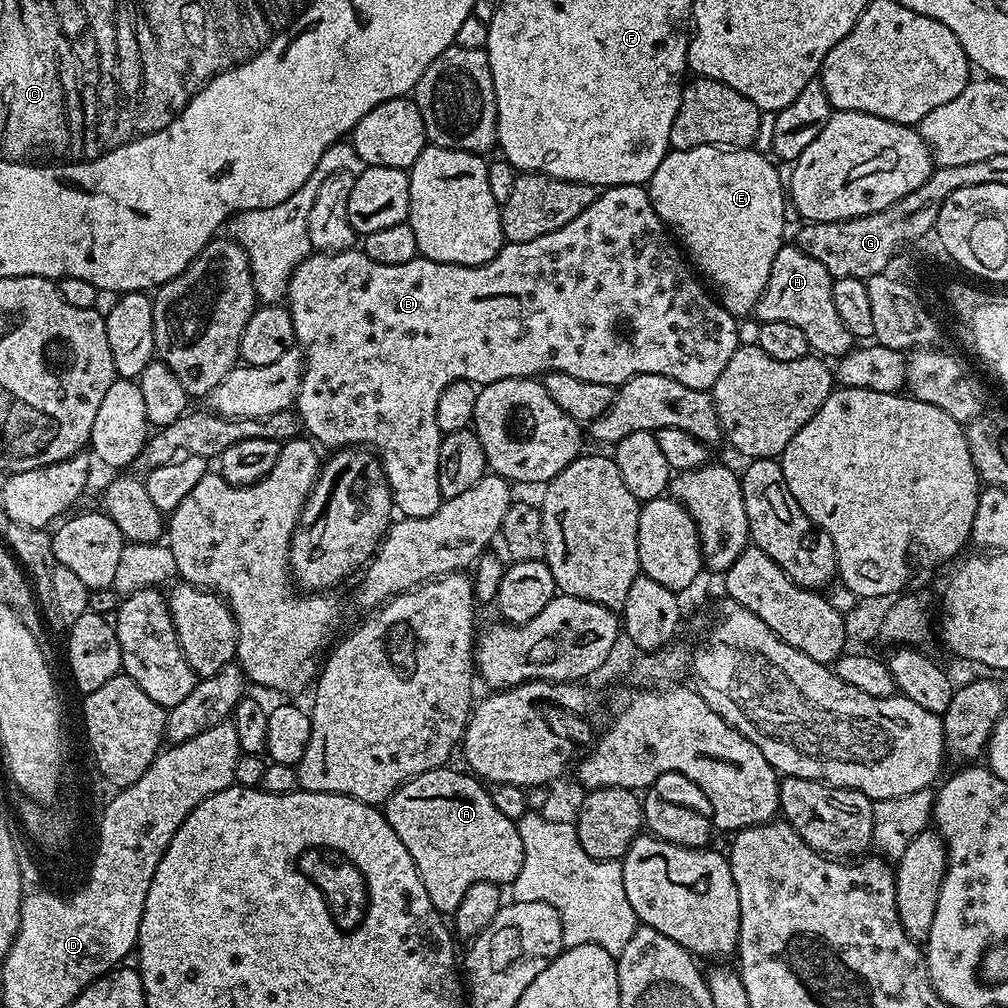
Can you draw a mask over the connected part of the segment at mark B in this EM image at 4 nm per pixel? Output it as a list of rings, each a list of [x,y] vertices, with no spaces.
[[[620,184],[616,188],[603,189],[597,195],[596,201],[586,206],[586,210],[582,210],[582,214],[578,214],[574,222],[566,222],[566,226],[550,234],[542,234],[542,238],[534,238],[530,242],[505,243],[495,258],[478,266],[439,264],[423,258],[402,262],[398,266],[386,266],[382,262],[374,262],[374,258],[367,256],[363,250],[313,251],[292,272],[286,297],[286,307],[294,322],[296,344],[306,357],[300,393],[296,395],[294,408],[295,411],[300,411],[300,420],[309,432],[305,433],[317,445],[329,444],[329,449],[332,450],[363,446],[375,453],[380,465],[384,467],[384,477],[388,479],[388,488],[392,491],[395,511],[400,512],[401,517],[430,518],[430,514],[434,514],[434,510],[438,510],[442,503],[438,486],[438,450],[442,433],[438,430],[436,415],[438,397],[442,390],[446,390],[446,386],[459,380],[469,380],[472,384],[483,386],[510,378],[536,378],[545,372],[565,372],[586,382],[619,386],[638,374],[662,374],[673,376],[682,386],[708,392],[714,382],[718,382],[718,374],[726,370],[726,362],[734,358],[734,350],[740,347],[742,337],[740,328],[736,325],[739,324],[737,317],[729,314],[720,305],[719,299],[703,286],[705,287],[690,267],[689,261],[682,255],[677,241],[658,218],[648,197],[647,187],[638,184]]]

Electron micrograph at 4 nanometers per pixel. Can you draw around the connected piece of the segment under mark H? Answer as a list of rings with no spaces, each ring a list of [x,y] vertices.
[[[792,242],[785,243],[778,250],[768,285],[756,304],[754,316],[760,322],[790,322],[793,326],[798,326],[798,330],[806,334],[809,349],[824,358],[845,356],[854,347],[854,337],[850,330],[846,330],[846,326],[842,326],[838,310],[834,310],[832,286],[826,266],[822,266],[822,262],[818,262]]]

